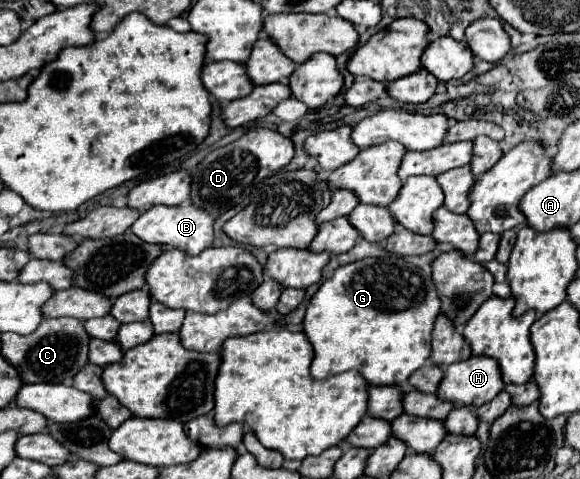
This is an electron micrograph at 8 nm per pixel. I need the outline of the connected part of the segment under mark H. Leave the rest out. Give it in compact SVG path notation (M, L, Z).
M471 356L445 368L439 394L441 398L449 398L457 404L481 406L493 400L503 388L505 382L501 378L497 360L493 362L489 356Z

